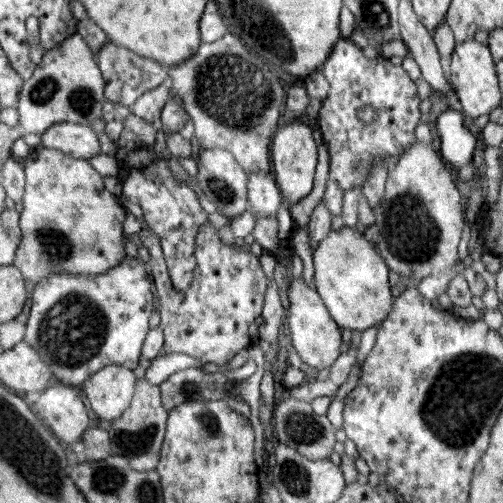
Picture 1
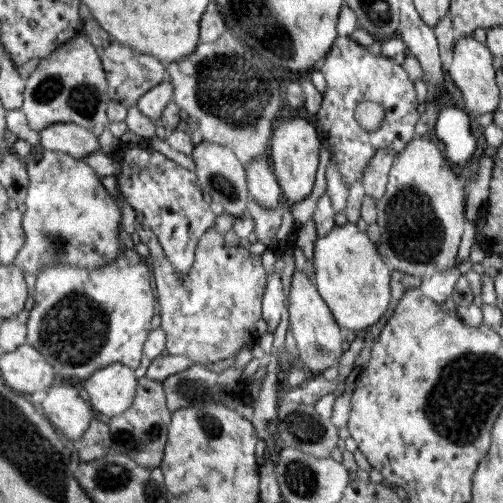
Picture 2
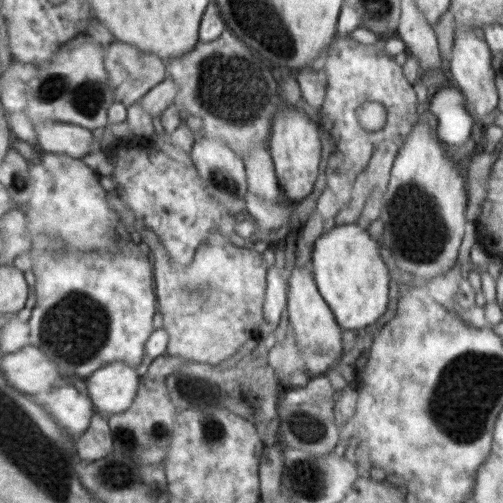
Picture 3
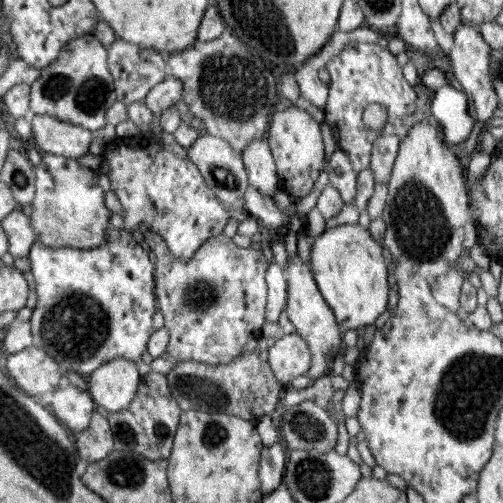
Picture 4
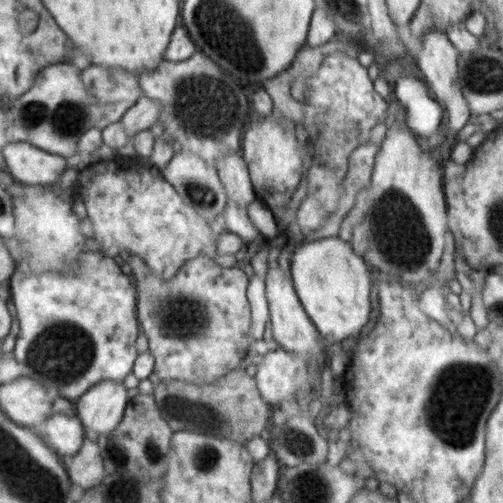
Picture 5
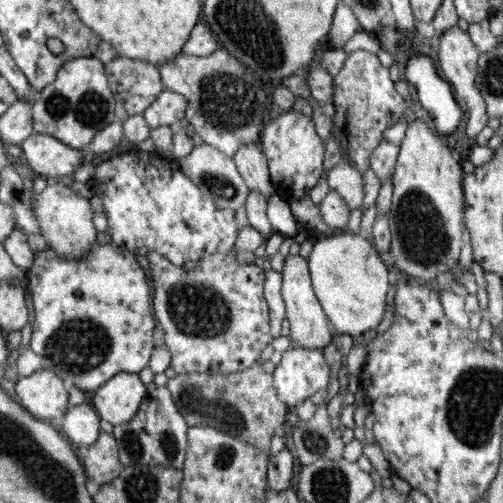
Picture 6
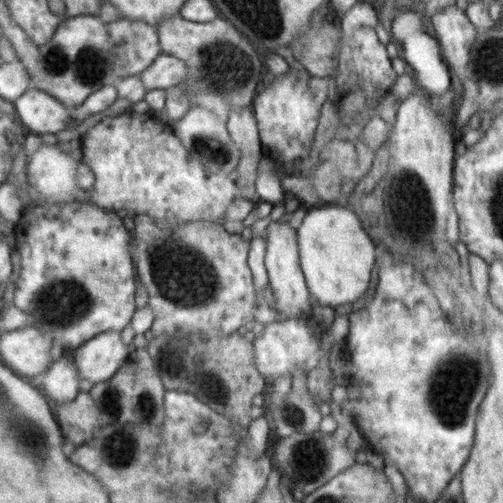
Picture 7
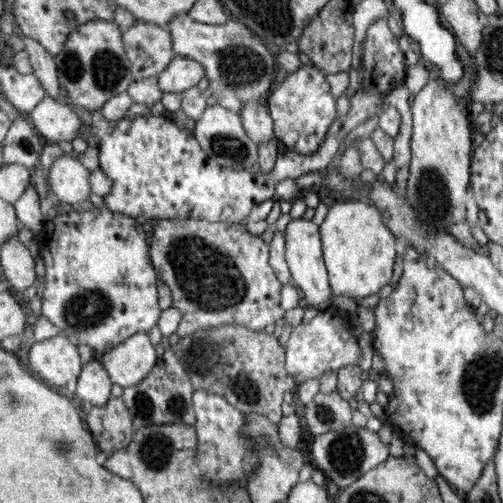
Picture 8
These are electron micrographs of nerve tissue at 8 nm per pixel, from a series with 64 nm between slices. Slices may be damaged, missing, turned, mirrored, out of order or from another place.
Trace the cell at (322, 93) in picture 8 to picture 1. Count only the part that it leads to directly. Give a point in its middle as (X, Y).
(295, 153)

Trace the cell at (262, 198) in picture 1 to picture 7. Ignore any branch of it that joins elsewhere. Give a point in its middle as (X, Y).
(242, 123)

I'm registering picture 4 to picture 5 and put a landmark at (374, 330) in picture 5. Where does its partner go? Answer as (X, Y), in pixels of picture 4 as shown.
(390, 318)

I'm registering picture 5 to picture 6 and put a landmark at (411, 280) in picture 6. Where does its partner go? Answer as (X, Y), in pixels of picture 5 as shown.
(394, 280)

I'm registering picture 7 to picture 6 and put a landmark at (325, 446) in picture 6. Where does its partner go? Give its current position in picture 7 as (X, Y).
(301, 419)

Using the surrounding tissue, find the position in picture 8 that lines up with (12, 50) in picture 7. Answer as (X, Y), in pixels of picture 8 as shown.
(24, 60)

